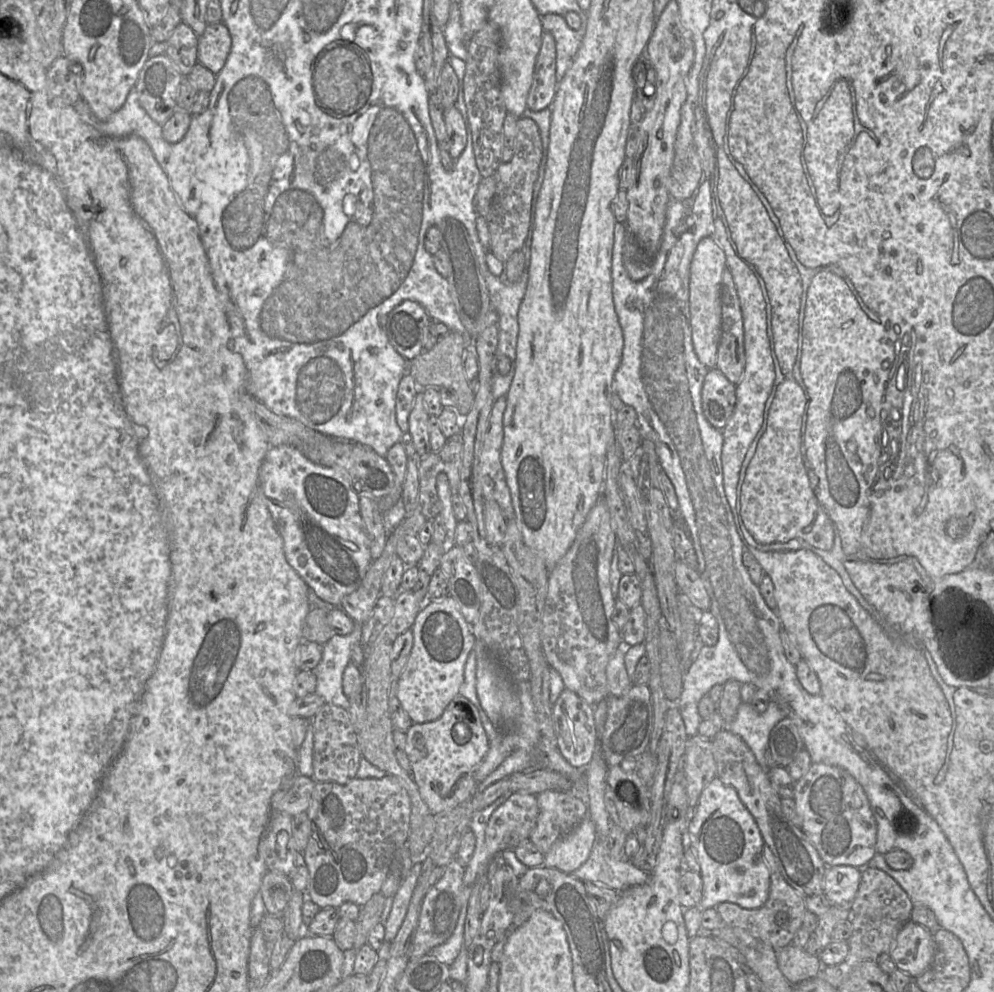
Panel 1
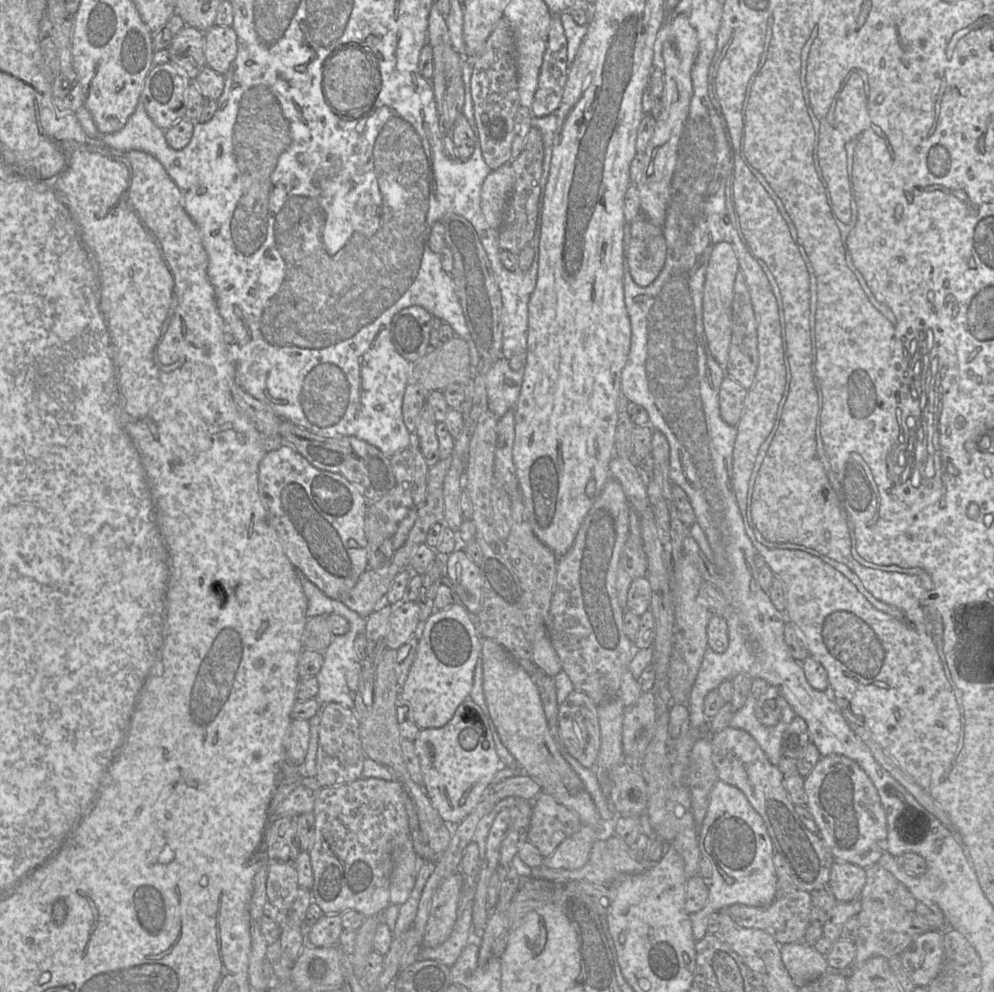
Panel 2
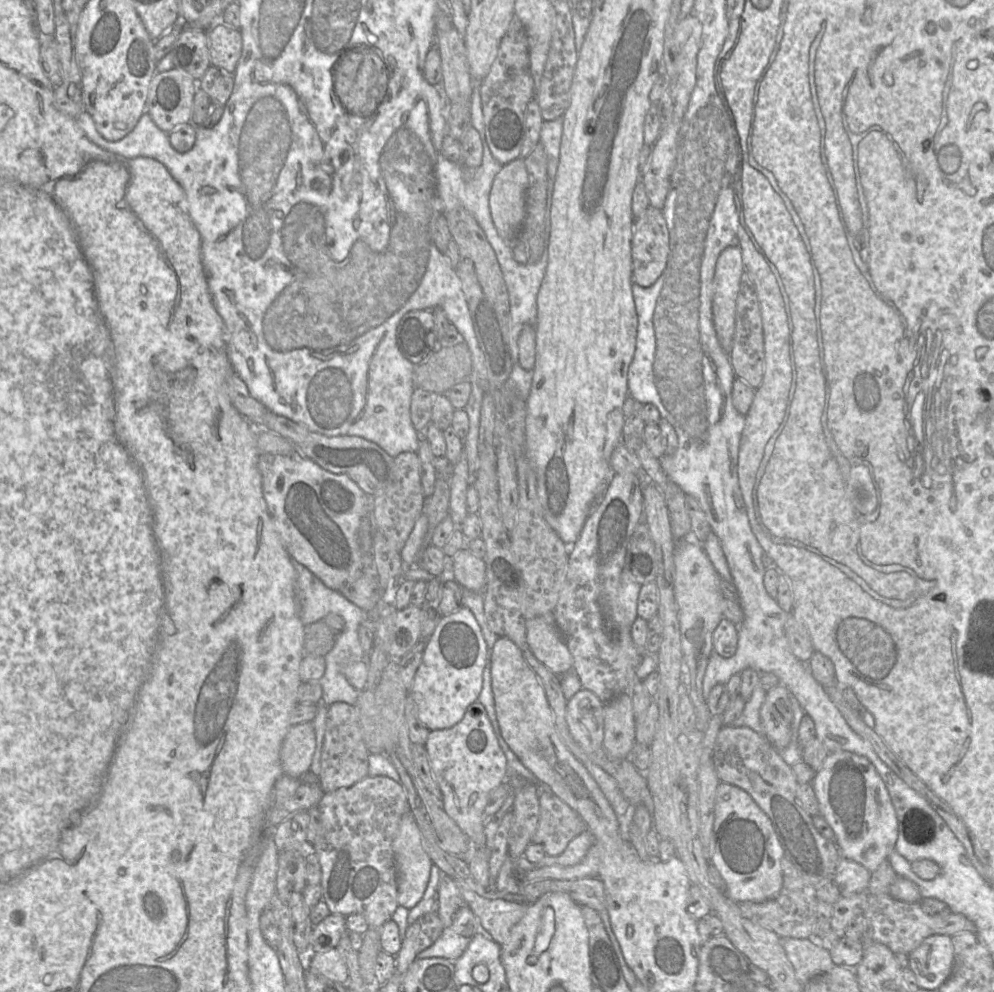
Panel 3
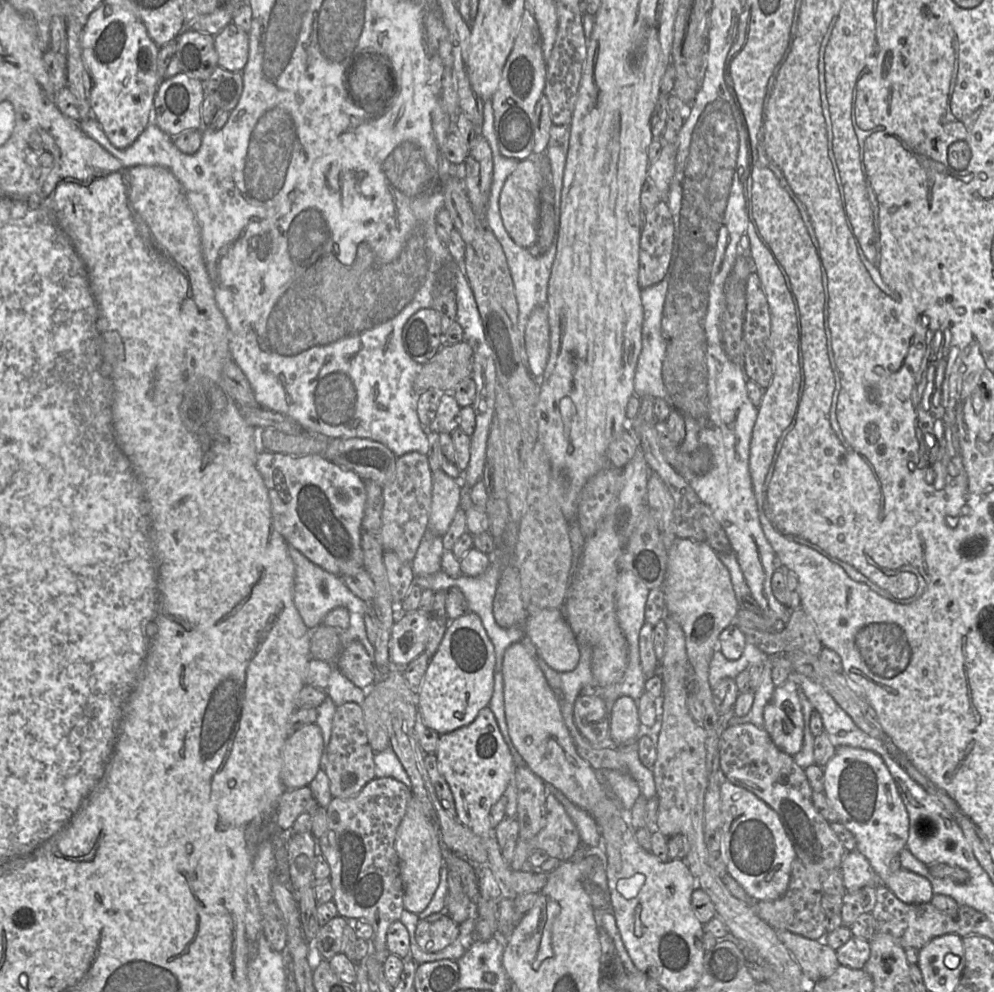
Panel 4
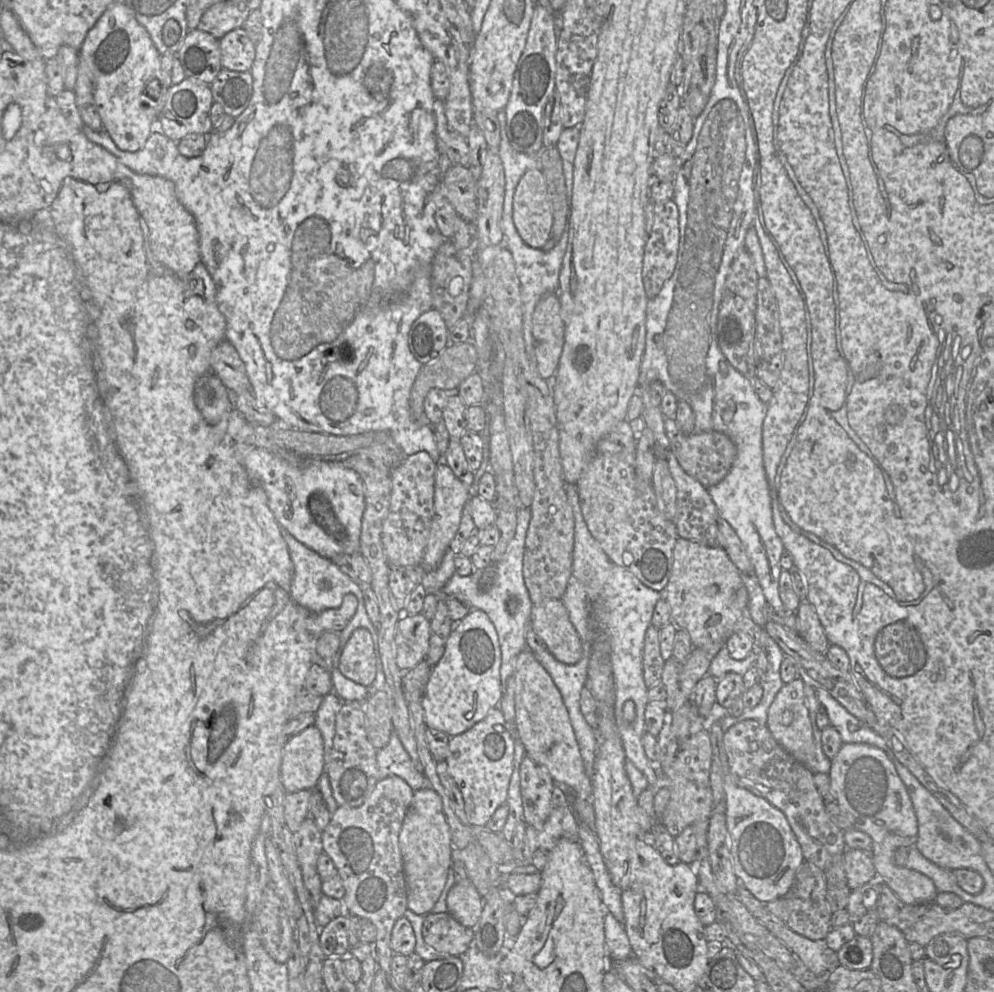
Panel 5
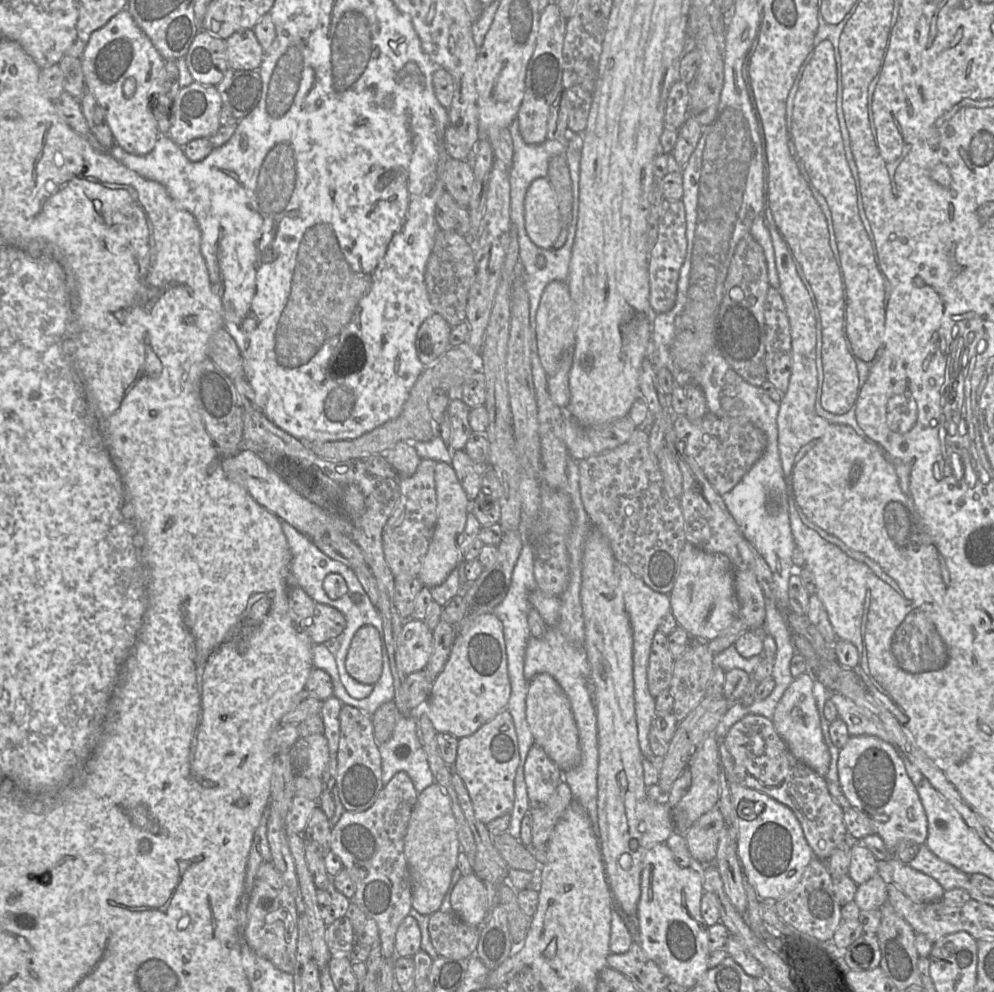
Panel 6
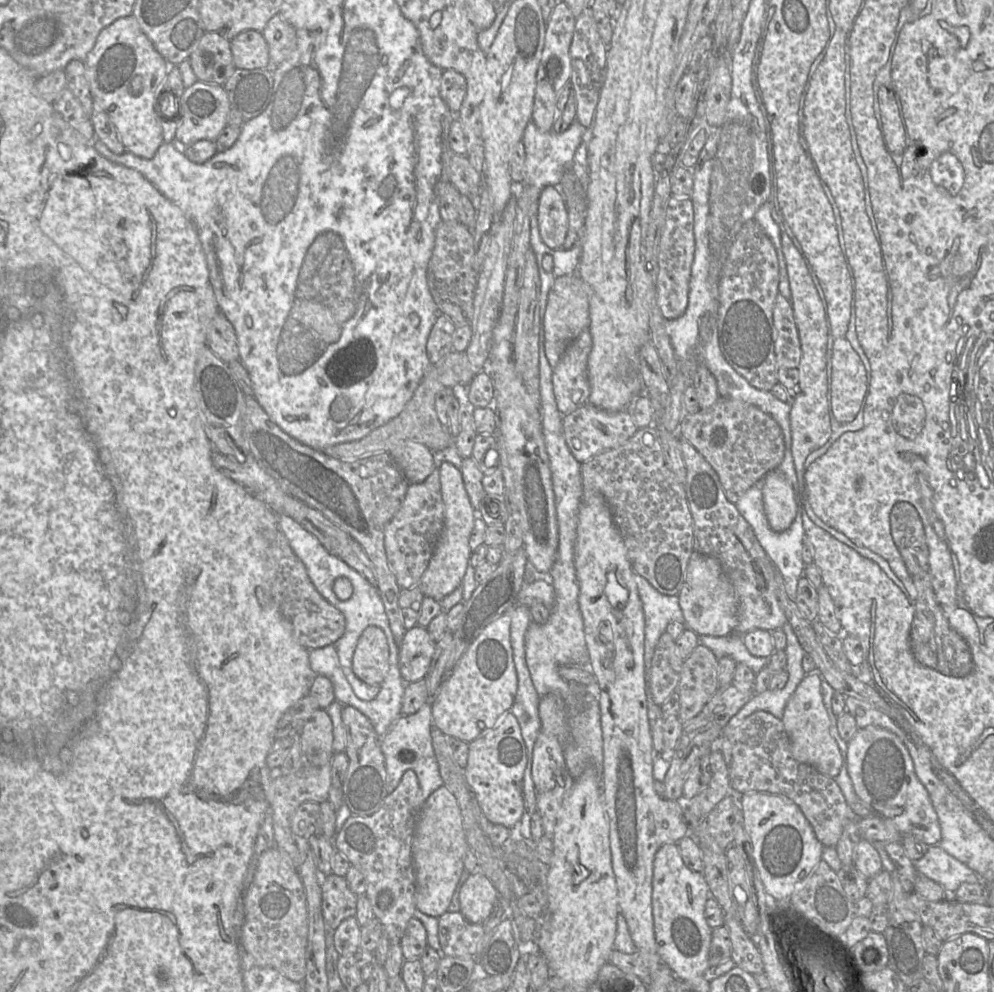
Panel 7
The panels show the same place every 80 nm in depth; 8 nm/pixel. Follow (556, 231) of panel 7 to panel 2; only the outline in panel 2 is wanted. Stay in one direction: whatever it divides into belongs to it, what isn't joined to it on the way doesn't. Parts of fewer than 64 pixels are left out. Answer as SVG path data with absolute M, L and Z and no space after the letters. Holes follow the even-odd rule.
M509 163L491 171L481 188L481 210L493 229L498 230L502 223L505 204L512 190L514 172Z

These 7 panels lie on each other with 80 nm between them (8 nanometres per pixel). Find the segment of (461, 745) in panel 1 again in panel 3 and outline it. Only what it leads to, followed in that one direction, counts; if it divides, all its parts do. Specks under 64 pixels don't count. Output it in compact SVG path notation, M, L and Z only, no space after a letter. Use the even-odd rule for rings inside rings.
M479 702L472 703L462 720L451 728L430 731L424 745L432 773L439 785L446 813L469 836L477 849L486 847L484 814L489 796L508 778L506 757L491 721Z

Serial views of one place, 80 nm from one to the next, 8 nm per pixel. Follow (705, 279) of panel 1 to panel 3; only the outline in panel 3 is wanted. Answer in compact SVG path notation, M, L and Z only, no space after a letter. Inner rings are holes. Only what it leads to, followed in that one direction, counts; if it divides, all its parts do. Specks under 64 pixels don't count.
M729 246L719 255L714 274L712 303L713 323L723 350L730 354L734 331L736 298L744 273L742 253L738 246Z

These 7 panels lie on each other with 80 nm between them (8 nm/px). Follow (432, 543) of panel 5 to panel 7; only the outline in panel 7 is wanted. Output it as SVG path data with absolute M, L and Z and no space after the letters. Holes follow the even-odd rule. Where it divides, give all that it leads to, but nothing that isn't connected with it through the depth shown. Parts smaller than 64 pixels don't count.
M447 461L438 463L437 468L439 470L441 494L445 510L444 527L428 567L422 575L420 589L425 596L439 602L461 586L472 553L469 546L469 538L478 515L470 503L460 469Z

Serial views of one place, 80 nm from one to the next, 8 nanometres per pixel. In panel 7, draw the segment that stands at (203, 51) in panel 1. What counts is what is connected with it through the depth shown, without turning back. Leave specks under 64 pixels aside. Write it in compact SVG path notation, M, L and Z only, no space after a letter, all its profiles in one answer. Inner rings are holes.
M246 30L230 40L234 66L237 69L271 68L269 46L262 34Z

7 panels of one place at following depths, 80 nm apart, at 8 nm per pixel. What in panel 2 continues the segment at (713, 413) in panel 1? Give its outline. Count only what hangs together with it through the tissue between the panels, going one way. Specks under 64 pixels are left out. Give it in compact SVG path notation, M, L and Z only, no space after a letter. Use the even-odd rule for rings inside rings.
M726 375L719 391L719 409L722 419L736 426L742 417L748 389Z

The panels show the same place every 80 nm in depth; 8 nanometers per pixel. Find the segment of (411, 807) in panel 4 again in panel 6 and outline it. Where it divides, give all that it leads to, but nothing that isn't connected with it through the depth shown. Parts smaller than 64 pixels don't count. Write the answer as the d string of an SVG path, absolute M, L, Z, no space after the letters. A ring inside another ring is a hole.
M433 783L418 794L409 819L404 854L412 882L412 908L421 915L430 916L440 911L452 873L457 868L458 855L462 851L451 804L446 791Z

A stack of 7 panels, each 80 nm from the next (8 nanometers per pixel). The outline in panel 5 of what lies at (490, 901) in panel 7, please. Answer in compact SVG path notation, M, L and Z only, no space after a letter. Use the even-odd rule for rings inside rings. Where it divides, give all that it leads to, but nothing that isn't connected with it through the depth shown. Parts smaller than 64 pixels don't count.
M467 878L450 889L447 895L447 908L460 924L472 928L480 919L483 897Z

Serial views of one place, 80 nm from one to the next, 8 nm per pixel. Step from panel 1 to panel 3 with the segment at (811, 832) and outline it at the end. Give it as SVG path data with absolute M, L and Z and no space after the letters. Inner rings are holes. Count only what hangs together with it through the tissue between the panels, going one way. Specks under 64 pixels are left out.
M847 751L830 753L811 782L819 814L830 825L842 858L875 871L895 851L898 821L889 792L872 763Z

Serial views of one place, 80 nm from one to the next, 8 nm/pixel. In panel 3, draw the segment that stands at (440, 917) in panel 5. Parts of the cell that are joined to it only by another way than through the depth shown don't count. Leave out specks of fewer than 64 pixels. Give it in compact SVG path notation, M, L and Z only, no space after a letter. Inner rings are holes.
M436 912L427 913L410 924L402 938L401 949L395 955L396 972L405 973L417 955L433 945L444 929Z

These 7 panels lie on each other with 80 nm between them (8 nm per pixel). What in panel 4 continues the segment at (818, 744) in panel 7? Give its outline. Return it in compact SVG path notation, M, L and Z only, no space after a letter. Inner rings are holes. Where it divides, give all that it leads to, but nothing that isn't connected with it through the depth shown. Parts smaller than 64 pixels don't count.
M787 680L775 688L764 708L764 729L774 744L790 756L797 754L804 741L804 716L798 685Z

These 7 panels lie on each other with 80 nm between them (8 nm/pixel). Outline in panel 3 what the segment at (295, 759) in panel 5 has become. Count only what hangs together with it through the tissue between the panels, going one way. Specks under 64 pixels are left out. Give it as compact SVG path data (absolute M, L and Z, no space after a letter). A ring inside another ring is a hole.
M312 722L292 725L281 747L281 769L290 777L300 779L309 772L316 749Z

